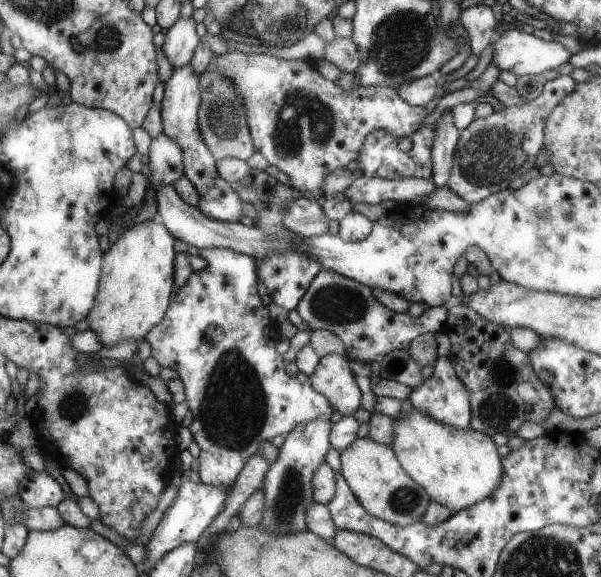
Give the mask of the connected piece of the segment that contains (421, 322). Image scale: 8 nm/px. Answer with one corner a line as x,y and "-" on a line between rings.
326,268
320,269
295,309
311,331
322,329
338,336
344,343
345,356
348,359
370,365
373,362
379,363
392,351
408,351
412,340
424,333
438,332
447,317
447,307
445,306
426,309
418,318
413,318
408,313
392,312
391,308
388,308
375,296
372,288
368,285
360,284
359,281
349,279
338,272
326,270

